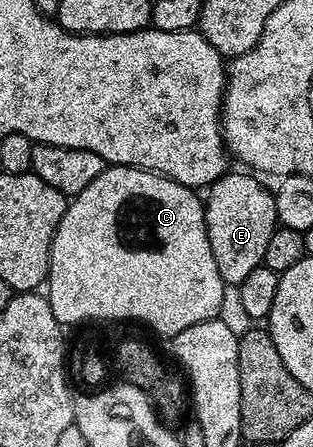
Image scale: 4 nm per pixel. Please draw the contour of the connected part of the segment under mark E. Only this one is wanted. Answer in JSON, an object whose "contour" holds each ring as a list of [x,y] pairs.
{"contour":[[[227,172],[208,187],[204,205],[206,207],[206,227],[208,244],[212,244],[212,256],[216,256],[216,268],[227,286],[238,287],[252,272],[252,268],[262,265],[268,240],[280,223],[274,194],[266,191],[253,173],[233,174]]]}

